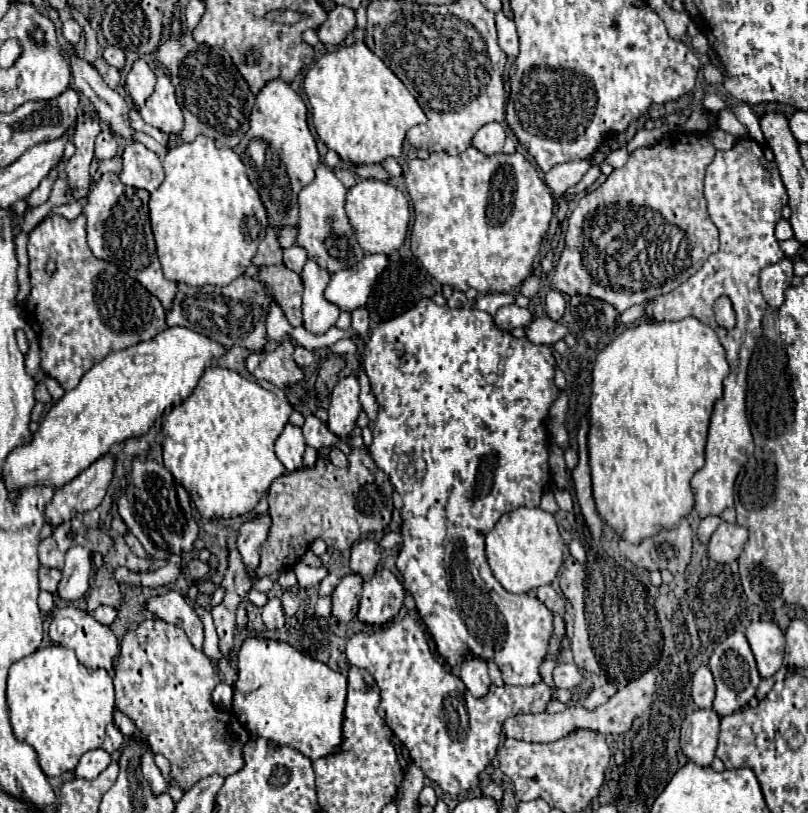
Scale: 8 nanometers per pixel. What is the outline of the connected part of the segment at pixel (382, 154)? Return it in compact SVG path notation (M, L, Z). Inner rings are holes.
M364 41L324 53L308 69L304 91L310 101L312 123L318 137L328 149L354 165L380 163L386 157L398 157L406 131L428 121L414 95Z

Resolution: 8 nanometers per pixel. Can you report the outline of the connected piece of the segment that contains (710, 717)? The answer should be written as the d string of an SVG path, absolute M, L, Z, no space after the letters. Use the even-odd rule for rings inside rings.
M696 709L684 719L680 731L680 747L690 761L704 767L712 763L718 743L718 725L720 717L712 709Z

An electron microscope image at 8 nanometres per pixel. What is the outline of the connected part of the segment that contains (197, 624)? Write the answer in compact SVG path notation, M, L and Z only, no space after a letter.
M168 591L164 595L158 595L146 603L148 611L164 619L166 623L174 623L188 635L190 643L202 651L204 643L204 625L194 607L180 595L178 591Z

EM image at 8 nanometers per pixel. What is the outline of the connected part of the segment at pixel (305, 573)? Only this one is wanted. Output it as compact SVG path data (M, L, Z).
M296 563L296 565L294 565L294 573L296 573L296 577L298 577L300 587L312 587L312 585L320 583L320 581L328 575L328 567L322 565L322 567L314 569L314 567L308 567L308 565L300 565L300 563Z

